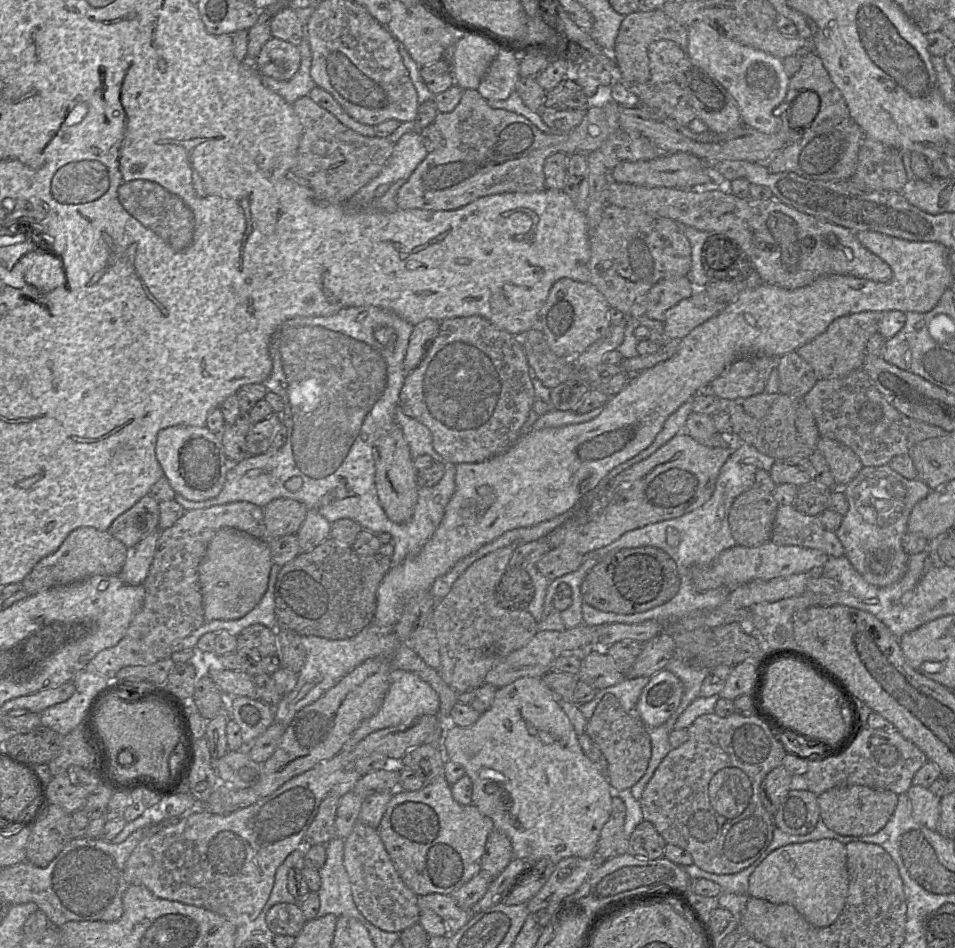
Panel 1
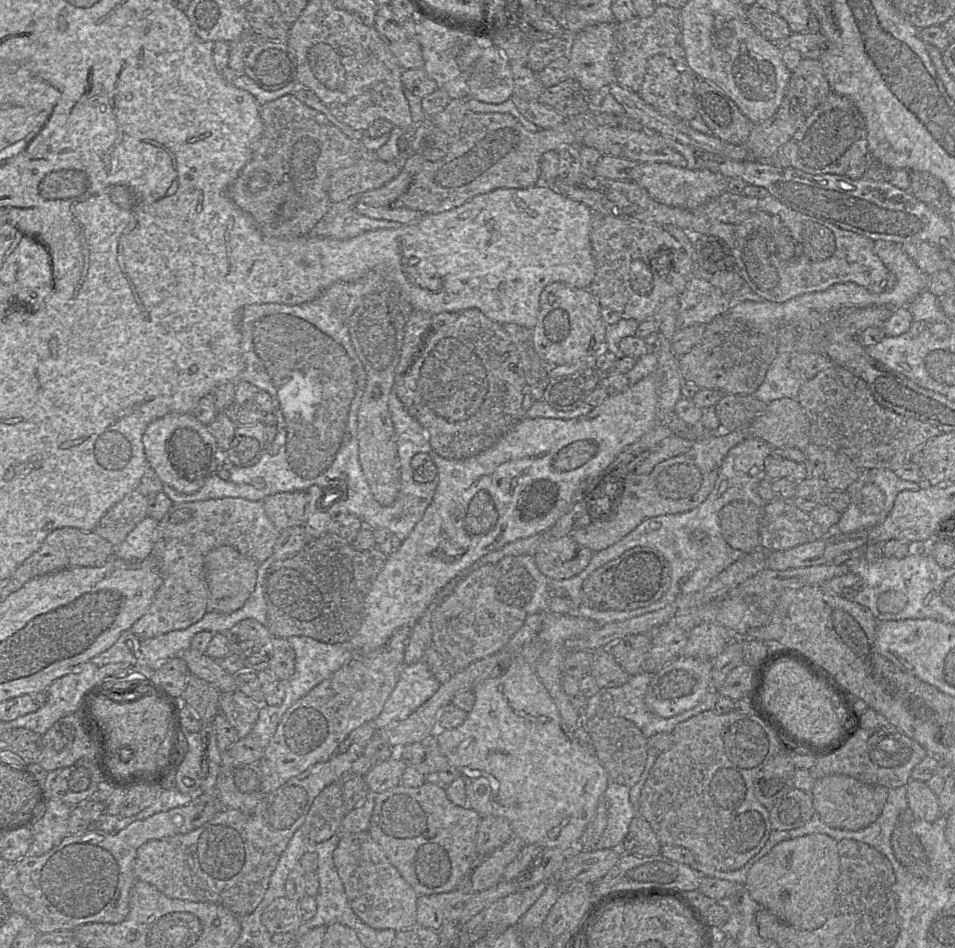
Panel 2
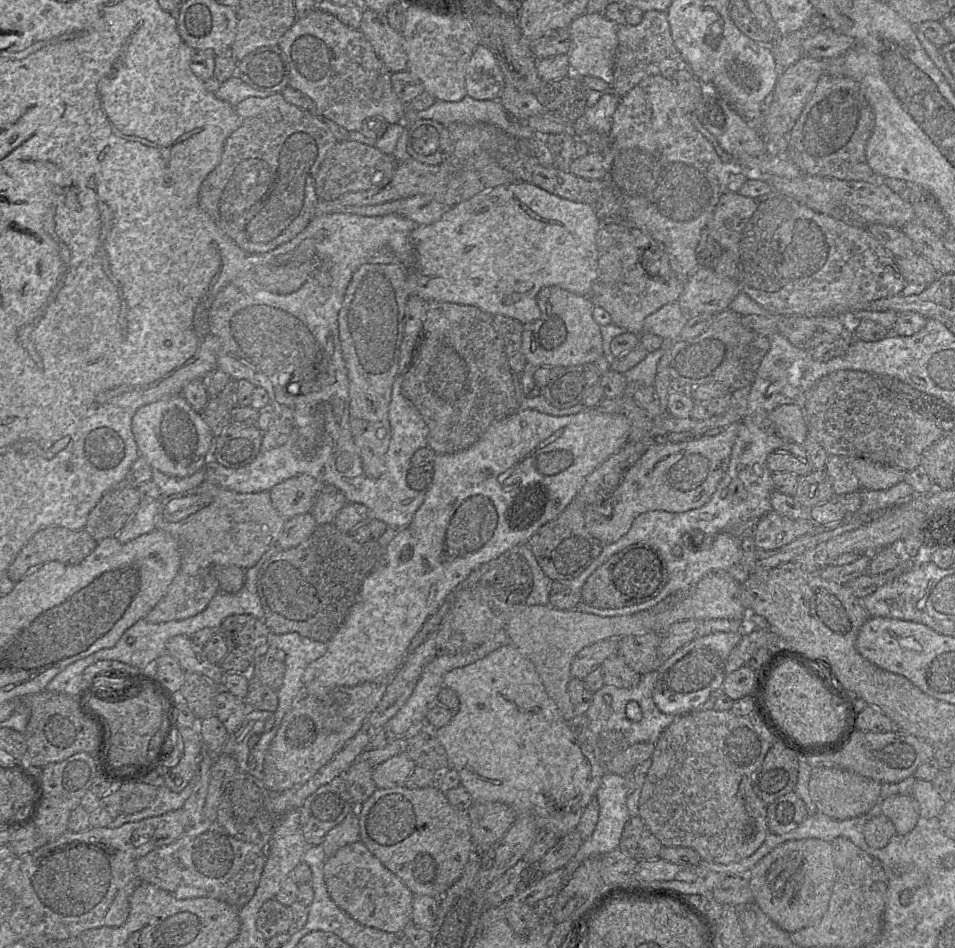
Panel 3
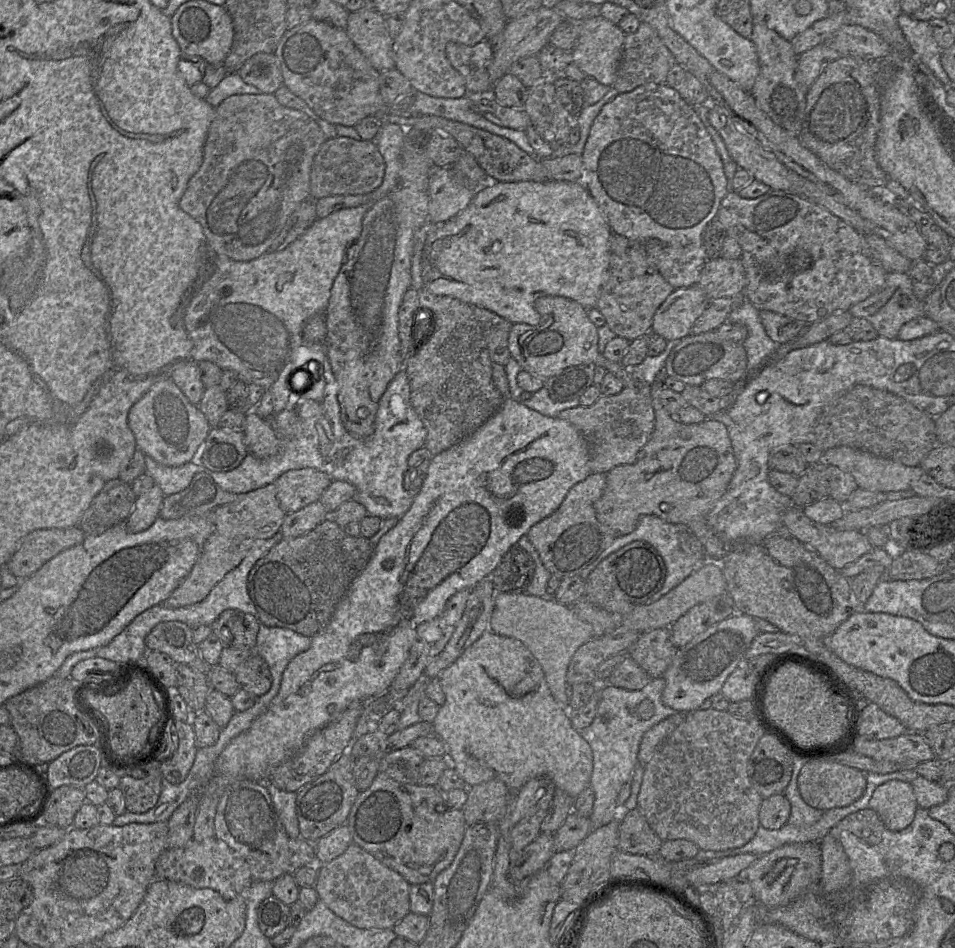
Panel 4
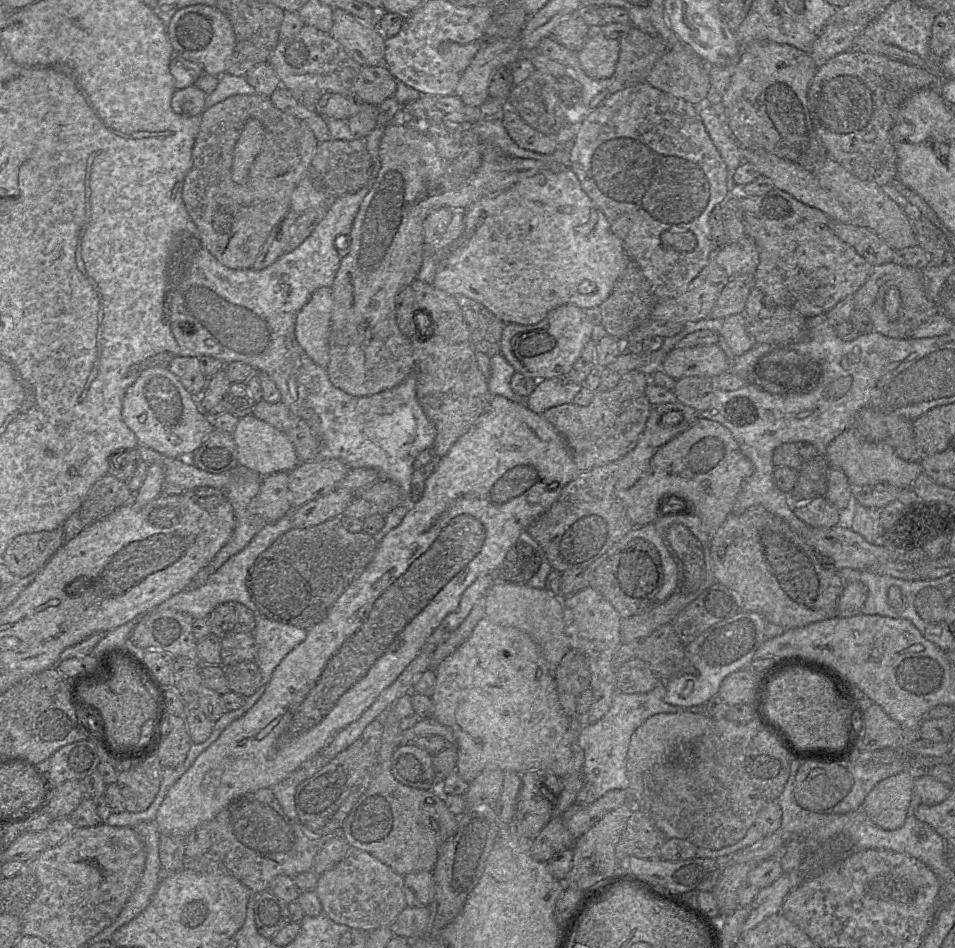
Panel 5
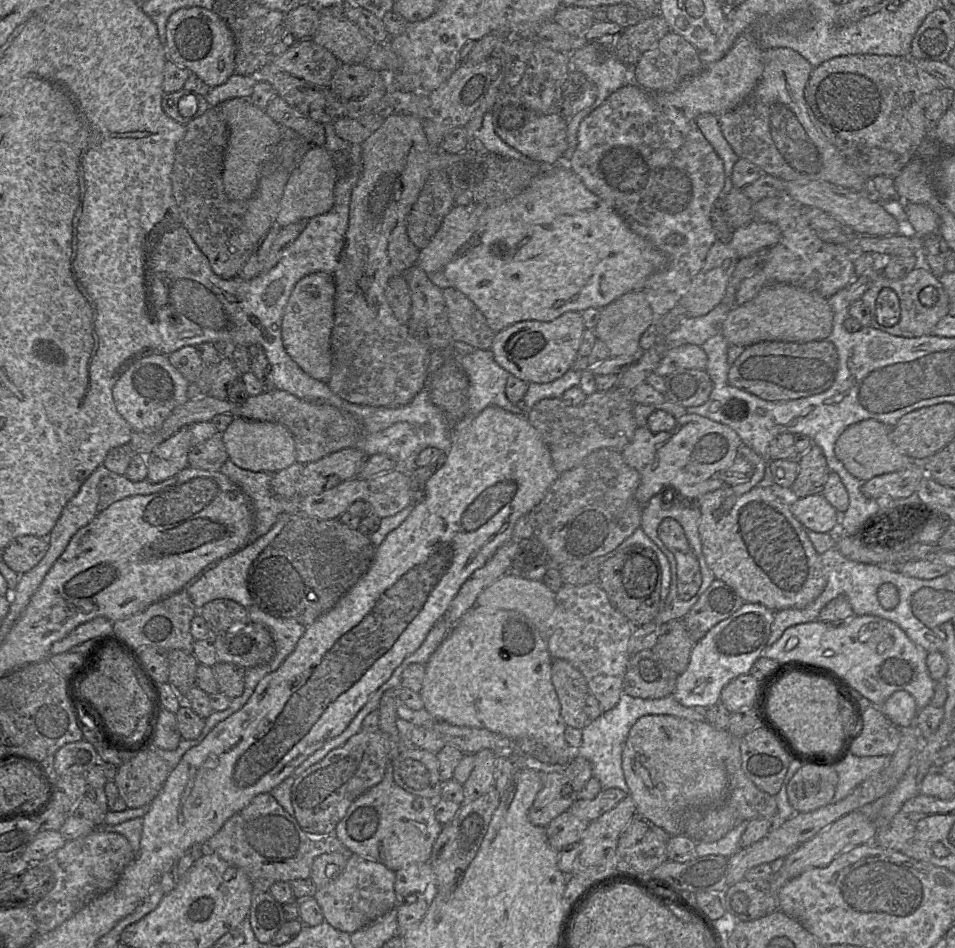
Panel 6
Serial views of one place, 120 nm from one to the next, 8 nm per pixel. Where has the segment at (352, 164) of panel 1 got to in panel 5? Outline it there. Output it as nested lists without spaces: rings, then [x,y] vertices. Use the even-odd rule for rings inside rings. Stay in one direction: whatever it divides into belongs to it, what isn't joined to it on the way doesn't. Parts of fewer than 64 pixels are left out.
[[[237,94],[203,111],[200,130],[192,149],[192,167],[185,176],[182,188],[182,198],[198,229],[201,246],[230,269],[252,268],[270,232],[290,211],[294,189],[305,175],[310,174],[318,145],[313,131],[303,120],[279,110],[269,97]],[[250,119],[256,119],[263,125],[265,138],[261,151],[251,165],[247,182],[238,185],[232,180],[231,175],[234,148],[244,125]]]

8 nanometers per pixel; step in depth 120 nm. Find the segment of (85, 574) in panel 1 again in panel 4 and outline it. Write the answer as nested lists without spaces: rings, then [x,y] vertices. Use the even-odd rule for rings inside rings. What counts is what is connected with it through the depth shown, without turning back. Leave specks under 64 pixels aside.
[[[78,526],[34,530],[21,540],[5,567],[24,580],[60,552],[80,544],[85,537]]]

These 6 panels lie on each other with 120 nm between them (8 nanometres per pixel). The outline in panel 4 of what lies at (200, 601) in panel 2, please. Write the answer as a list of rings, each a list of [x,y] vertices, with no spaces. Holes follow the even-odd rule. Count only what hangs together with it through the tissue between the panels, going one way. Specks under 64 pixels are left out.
[[[207,472],[197,473],[187,488],[164,495],[159,516],[178,519],[198,515],[214,524],[214,531],[203,545],[202,551],[189,575],[165,600],[163,605],[180,608],[202,601],[224,576],[237,567],[258,540],[268,539],[280,532],[286,513],[281,509],[275,483],[248,493],[224,491]]]

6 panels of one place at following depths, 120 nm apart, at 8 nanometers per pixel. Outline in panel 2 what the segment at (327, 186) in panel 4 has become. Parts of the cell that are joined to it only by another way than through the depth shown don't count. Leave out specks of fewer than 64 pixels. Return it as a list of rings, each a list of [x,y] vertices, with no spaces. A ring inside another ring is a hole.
[[[369,152],[367,157],[358,160],[349,167],[334,171],[330,177],[328,194],[331,202],[338,203],[351,196],[381,188],[395,178],[401,169],[396,162],[382,161],[375,152]]]

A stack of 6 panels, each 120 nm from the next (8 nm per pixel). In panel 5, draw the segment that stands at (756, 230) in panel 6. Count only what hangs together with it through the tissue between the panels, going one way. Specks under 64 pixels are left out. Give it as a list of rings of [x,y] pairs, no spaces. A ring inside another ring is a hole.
[[[748,236],[738,242],[729,242],[713,254],[716,263],[729,278],[739,275],[754,275],[759,263],[758,248]]]

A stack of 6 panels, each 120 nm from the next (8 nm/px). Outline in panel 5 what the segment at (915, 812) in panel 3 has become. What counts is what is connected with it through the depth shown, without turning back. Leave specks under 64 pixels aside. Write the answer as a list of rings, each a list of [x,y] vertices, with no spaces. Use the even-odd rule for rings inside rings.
[[[906,769],[881,780],[866,796],[861,809],[882,829],[900,828],[907,817],[914,779]]]

